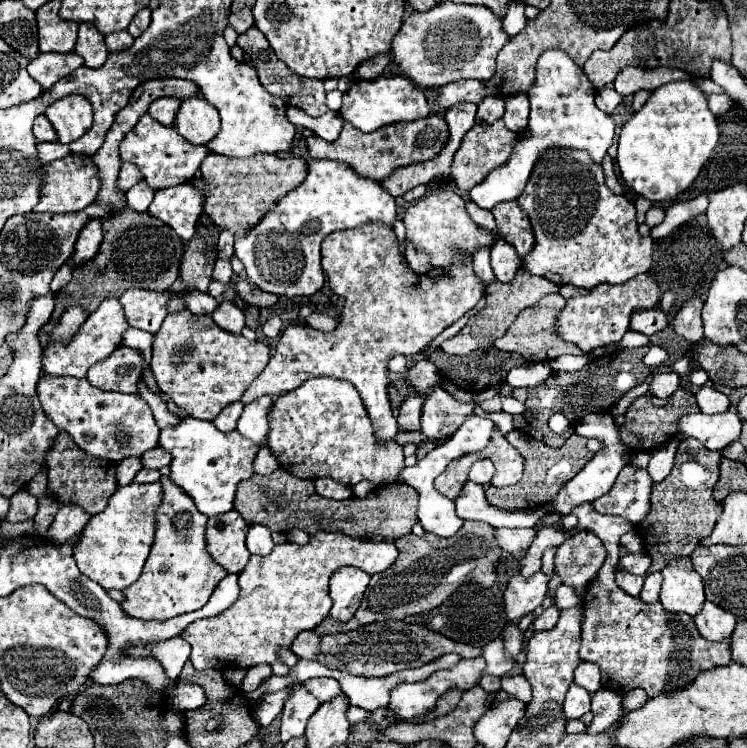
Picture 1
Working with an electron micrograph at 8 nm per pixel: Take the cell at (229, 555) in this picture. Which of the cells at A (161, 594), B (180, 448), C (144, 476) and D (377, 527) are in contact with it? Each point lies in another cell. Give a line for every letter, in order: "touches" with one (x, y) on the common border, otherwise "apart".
A: touches (207, 551)
B: touches (221, 513)
C: apart
D: touches (241, 516)

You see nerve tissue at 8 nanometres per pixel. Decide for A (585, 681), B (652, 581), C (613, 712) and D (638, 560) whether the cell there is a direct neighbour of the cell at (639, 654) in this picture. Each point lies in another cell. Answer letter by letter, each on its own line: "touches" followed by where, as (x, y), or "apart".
A: touches (599, 669)
B: touches (645, 602)
C: touches (613, 691)
D: touches (618, 561)

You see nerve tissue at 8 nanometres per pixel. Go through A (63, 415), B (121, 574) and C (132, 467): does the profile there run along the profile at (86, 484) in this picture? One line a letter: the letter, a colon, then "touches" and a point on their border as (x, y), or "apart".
A: touches (85, 451)
B: touches (107, 503)
C: touches (115, 475)

